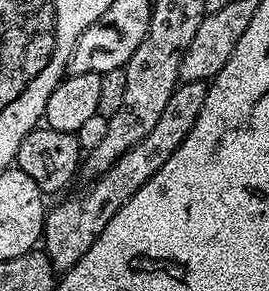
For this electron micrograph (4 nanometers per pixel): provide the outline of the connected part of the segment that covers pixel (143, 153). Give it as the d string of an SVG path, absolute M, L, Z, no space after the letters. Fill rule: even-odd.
M183 82L176 86L173 96L169 96L169 104L165 104L165 112L161 112L157 125L149 136L145 136L145 140L121 155L109 172L88 185L91 187L84 194L75 194L46 211L41 246L57 272L72 270L77 260L81 260L81 256L93 248L93 240L105 232L105 224L109 224L109 220L113 220L113 216L125 208L137 188L149 181L159 171L161 164L165 164L165 160L169 160L169 156L181 148L181 140L189 136L193 124L197 124L197 116L201 116L201 104L205 104L207 88L207 82Z

